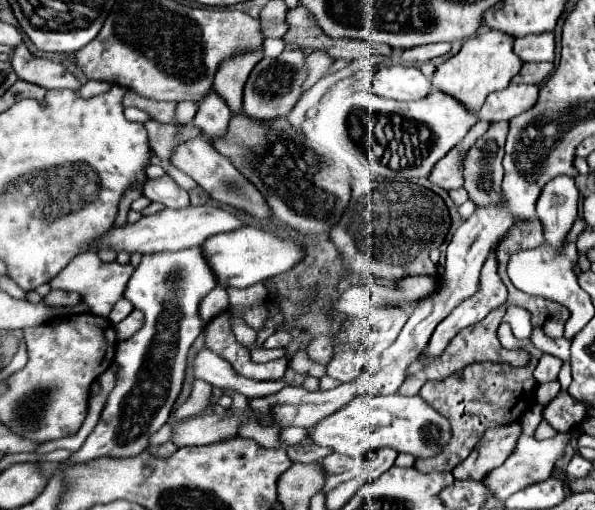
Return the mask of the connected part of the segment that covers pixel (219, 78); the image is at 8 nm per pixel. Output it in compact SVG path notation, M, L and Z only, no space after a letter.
M263 47L251 51L251 53L239 53L239 57L229 57L219 65L213 89L227 101L229 109L241 111L243 107L243 87L247 83L247 77L251 69L263 59Z

